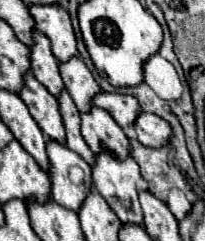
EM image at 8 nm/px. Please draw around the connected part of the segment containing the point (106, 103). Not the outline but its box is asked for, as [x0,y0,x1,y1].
[93,92,141,128]

